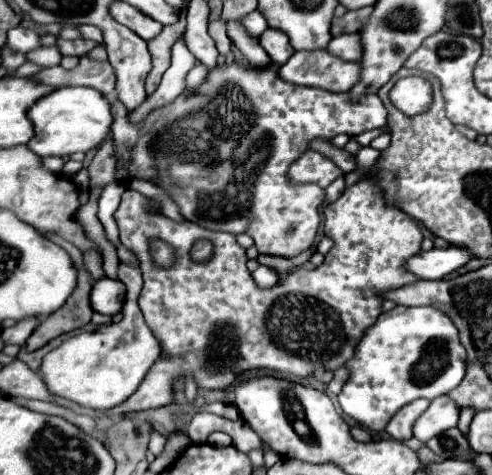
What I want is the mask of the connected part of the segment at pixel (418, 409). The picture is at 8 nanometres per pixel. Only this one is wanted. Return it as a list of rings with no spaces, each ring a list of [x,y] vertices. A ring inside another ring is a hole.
[[[415,400],[409,406],[403,406],[393,416],[393,420],[389,422],[389,426],[385,430],[389,430],[389,434],[395,440],[401,440],[401,442],[409,440],[413,436],[413,424],[415,424],[415,420],[427,410],[427,406],[429,406],[429,400]]]

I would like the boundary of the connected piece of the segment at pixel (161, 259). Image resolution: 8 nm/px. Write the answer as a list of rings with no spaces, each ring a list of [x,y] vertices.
[[[153,240],[151,242],[151,252],[155,256],[155,262],[159,262],[159,266],[169,266],[173,262],[173,250],[171,250],[171,246],[161,242],[161,240]]]

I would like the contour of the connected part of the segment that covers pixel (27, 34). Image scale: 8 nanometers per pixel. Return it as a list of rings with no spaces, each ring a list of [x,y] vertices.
[[[17,26],[17,28],[11,28],[9,30],[9,38],[7,38],[7,46],[15,52],[31,52],[35,48],[41,48],[41,36],[31,30],[31,28],[23,28],[23,26]]]

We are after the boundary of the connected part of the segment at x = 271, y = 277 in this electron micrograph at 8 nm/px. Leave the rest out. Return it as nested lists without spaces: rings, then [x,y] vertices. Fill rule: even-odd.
[[[259,266],[253,272],[253,278],[255,278],[259,288],[271,288],[271,286],[275,286],[279,282],[279,274],[275,270],[269,270],[267,266]]]

